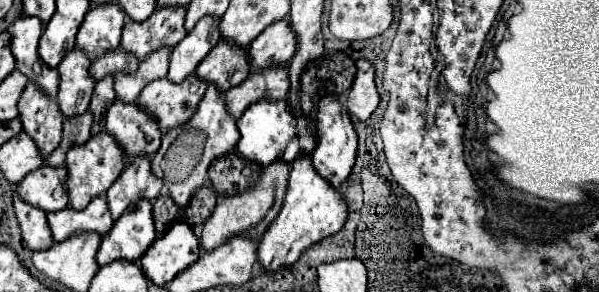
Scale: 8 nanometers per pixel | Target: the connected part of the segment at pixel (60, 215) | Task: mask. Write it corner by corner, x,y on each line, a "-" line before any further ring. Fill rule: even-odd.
105,195
91,199
89,207
85,207
81,211
73,209
73,207
65,207
61,211
47,213
47,219
49,219
49,227
53,231
55,241
63,241
69,235
79,233
79,231
97,231
97,233
105,235
113,225

